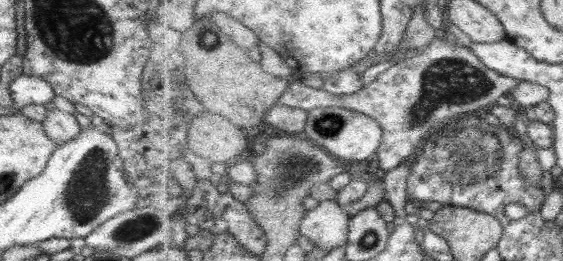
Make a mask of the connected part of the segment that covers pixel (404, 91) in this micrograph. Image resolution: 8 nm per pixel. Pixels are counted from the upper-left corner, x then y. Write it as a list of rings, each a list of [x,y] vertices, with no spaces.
[[[436,38],[418,55],[403,59],[379,73],[359,92],[336,95],[297,81],[287,87],[280,104],[307,111],[341,107],[371,115],[384,131],[377,158],[380,168],[388,171],[413,157],[427,138],[443,132],[457,118],[480,113],[483,108],[495,105],[501,96],[510,97],[519,83],[520,80],[488,67],[470,46],[447,45],[443,38]]]

